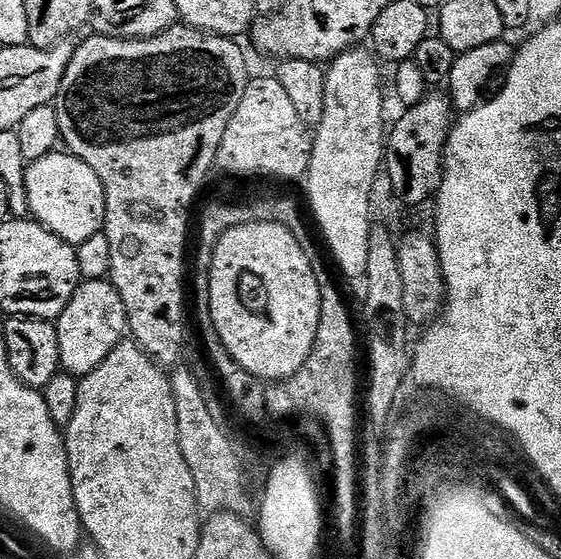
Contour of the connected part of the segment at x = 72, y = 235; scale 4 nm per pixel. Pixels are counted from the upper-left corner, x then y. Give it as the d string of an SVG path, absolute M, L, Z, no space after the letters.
M56 149L34 160L26 168L24 187L34 222L46 227L64 243L80 245L104 230L107 194L101 185L101 177L97 177L97 173L93 173L93 169L76 155Z

